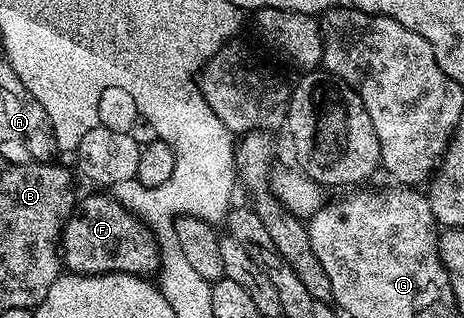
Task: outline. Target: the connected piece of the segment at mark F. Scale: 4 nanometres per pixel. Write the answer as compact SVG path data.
M111 194L87 196L78 201L67 220L61 237L61 260L66 271L80 276L96 276L106 272L128 272L150 277L161 267L157 237L139 217L118 203Z

